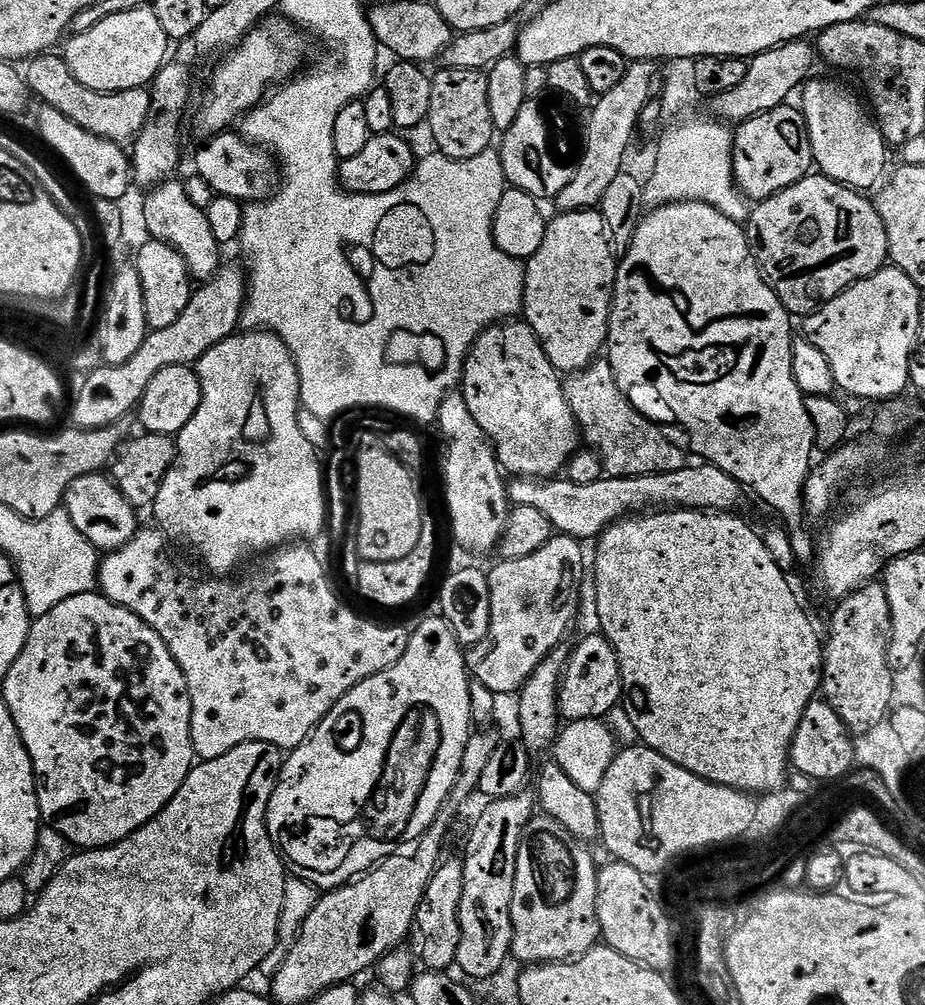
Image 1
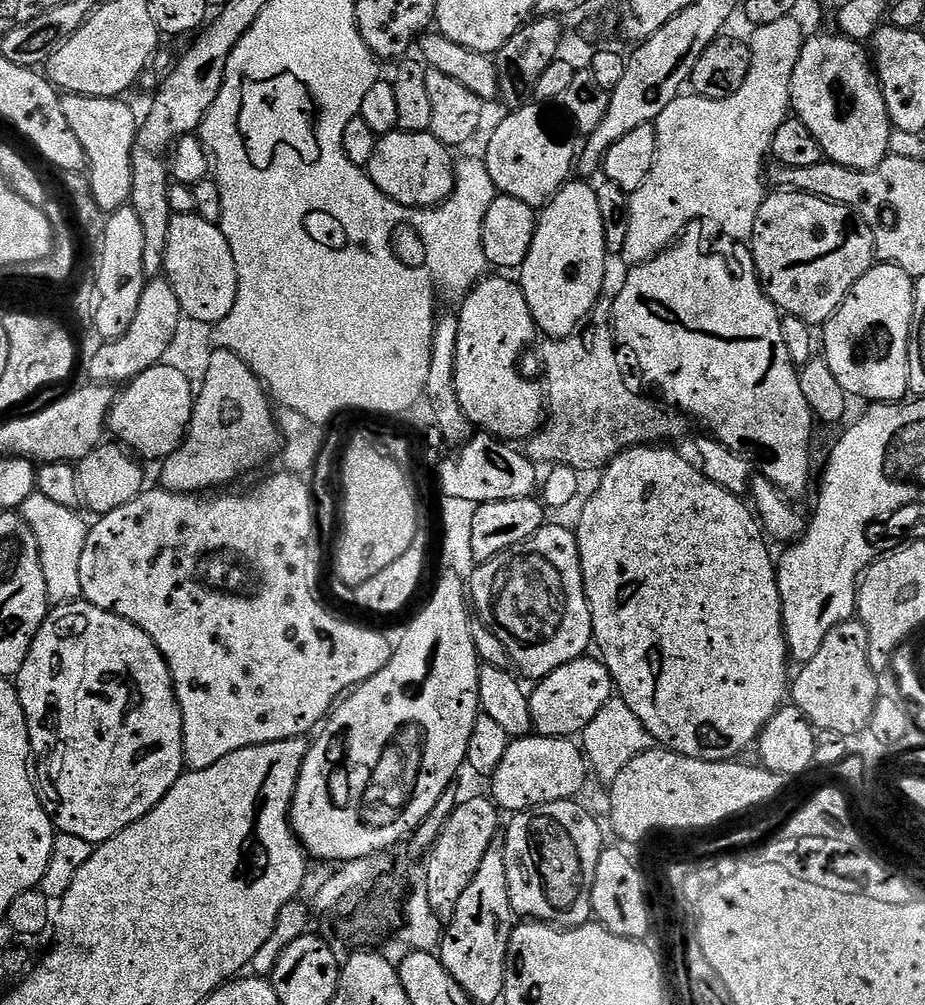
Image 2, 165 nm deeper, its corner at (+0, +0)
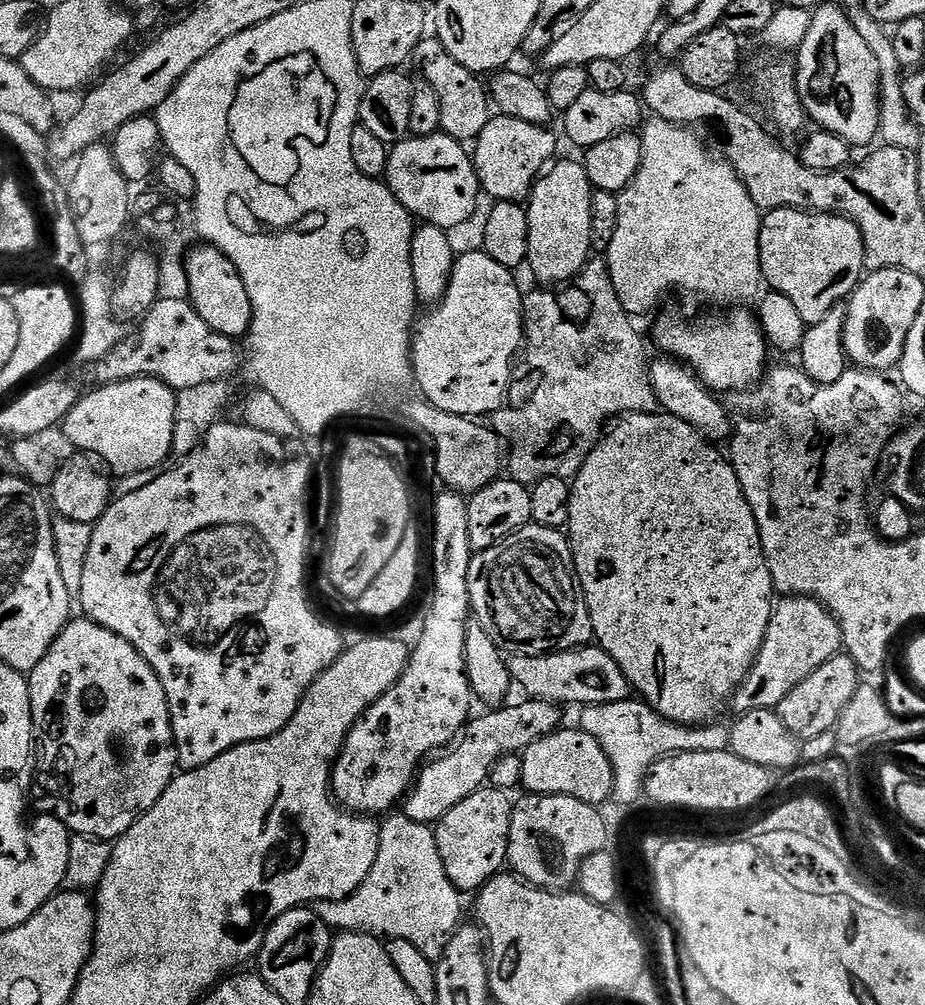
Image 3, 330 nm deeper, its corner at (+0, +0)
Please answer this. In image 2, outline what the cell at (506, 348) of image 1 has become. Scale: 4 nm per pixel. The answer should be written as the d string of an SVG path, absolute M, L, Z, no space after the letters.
M492 274L480 281L471 292L463 297L464 305L458 308L460 325L458 326L458 354L456 355L456 393L458 402L466 414L466 418L479 431L489 432L497 440L505 442L527 441L541 431L546 419L546 396L539 383L531 384L516 369L520 360L520 351L524 344L538 336L534 318L530 314L530 306L526 306L526 298L522 294L519 283L515 279L507 280L507 275Z

